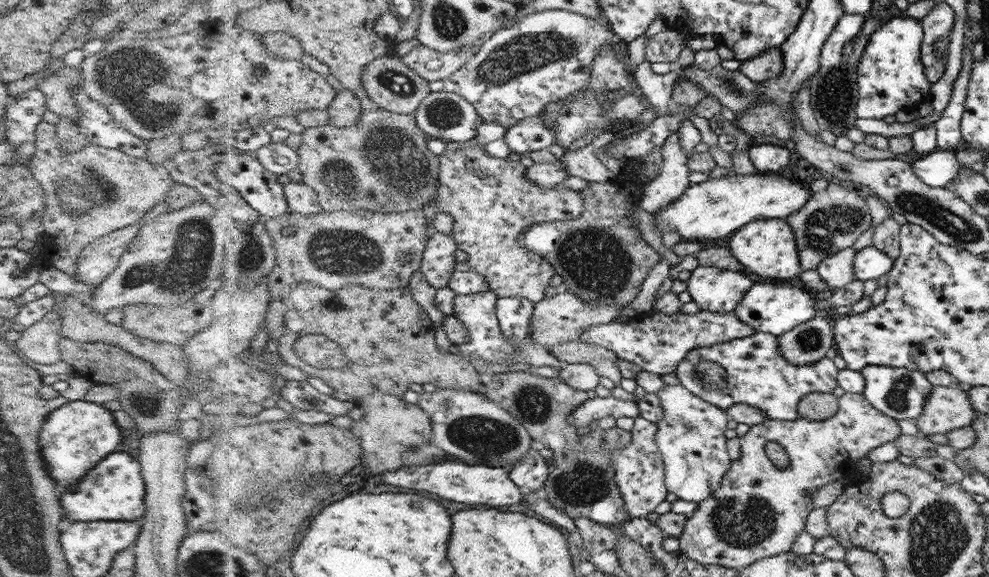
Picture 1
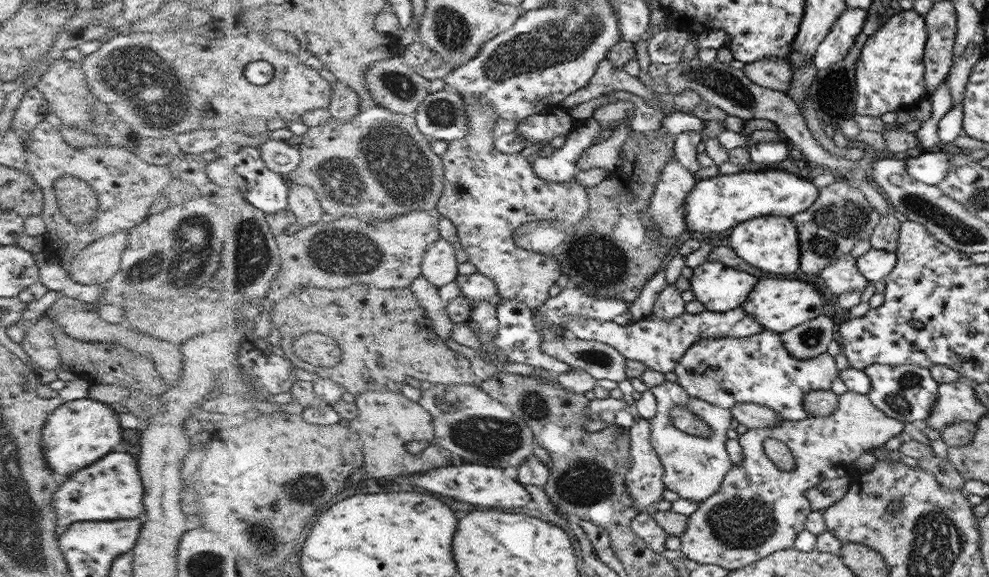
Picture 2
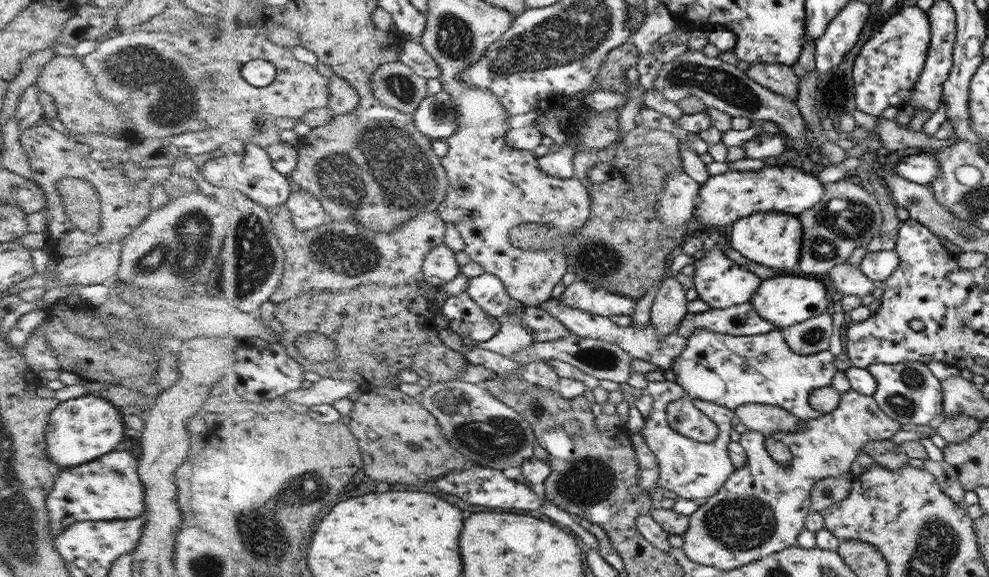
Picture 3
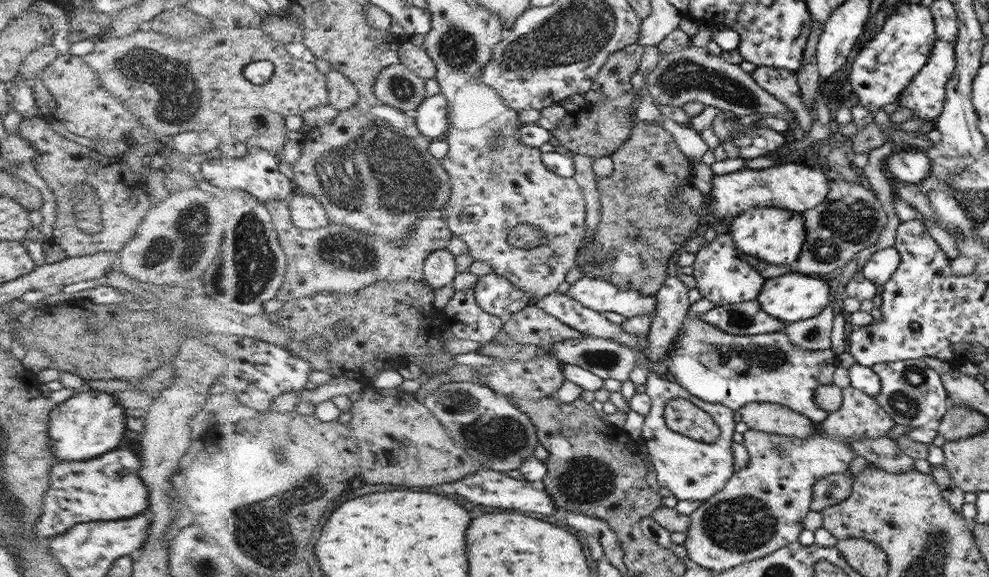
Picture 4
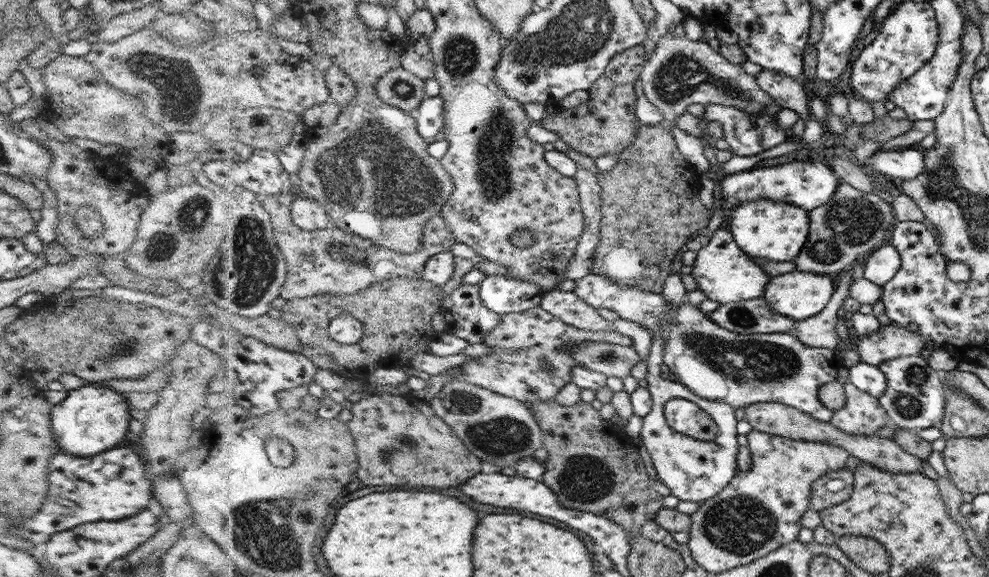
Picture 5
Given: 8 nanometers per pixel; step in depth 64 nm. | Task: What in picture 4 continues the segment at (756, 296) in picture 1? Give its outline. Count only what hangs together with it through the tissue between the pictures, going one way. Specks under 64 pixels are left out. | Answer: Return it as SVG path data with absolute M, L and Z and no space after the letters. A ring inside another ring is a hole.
M790 272L767 279L764 282L763 290L756 298L760 303L760 308L772 317L782 319L784 323L790 324L799 320L806 320L813 316L818 316L828 306L830 298L830 286L826 280L820 280L819 277L810 278L802 273Z

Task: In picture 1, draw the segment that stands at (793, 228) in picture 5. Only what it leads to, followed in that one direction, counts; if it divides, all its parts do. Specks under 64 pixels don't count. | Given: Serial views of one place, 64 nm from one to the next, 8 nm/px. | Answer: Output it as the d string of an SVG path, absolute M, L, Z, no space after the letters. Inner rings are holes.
M786 219L748 221L732 235L728 242L730 252L746 267L746 273L757 280L792 281L802 272L796 235Z

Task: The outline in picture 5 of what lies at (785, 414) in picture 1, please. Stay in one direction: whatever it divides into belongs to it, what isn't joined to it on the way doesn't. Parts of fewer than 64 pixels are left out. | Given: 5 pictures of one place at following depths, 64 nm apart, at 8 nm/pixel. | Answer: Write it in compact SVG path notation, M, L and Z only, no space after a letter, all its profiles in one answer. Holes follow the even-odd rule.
M590 273L575 281L573 293L584 299L594 308L608 308L614 310L620 318L640 322L646 326L651 335L664 334L663 364L670 368L670 372L678 378L678 382L690 387L692 392L707 399L730 403L736 409L755 405L756 403L782 403L798 409L812 418L828 422L832 418L833 410L828 409L819 398L819 390L828 382L837 381L838 370L842 361L837 348L815 347L800 341L796 335L788 333L772 334L740 334L718 325L716 321L702 313L692 303L682 303L680 307L672 309L670 303L664 299L662 293L645 291L635 286L620 285L604 275Z

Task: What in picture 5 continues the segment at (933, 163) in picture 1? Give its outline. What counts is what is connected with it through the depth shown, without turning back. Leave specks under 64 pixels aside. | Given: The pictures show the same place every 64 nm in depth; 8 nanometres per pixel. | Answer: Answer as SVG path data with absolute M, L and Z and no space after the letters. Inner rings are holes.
M919 147L876 151L868 158L866 169L901 181L911 180L923 172L923 155Z

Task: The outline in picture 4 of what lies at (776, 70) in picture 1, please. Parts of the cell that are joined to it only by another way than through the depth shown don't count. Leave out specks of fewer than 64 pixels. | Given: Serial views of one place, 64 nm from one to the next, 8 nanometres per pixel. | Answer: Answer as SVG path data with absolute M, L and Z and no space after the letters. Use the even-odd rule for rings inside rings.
M758 66L754 71L750 72L750 75L752 75L756 84L759 84L769 94L772 94L790 111L793 111L803 131L807 132L810 129L814 115L804 105L794 72L788 72L788 70L782 68Z

